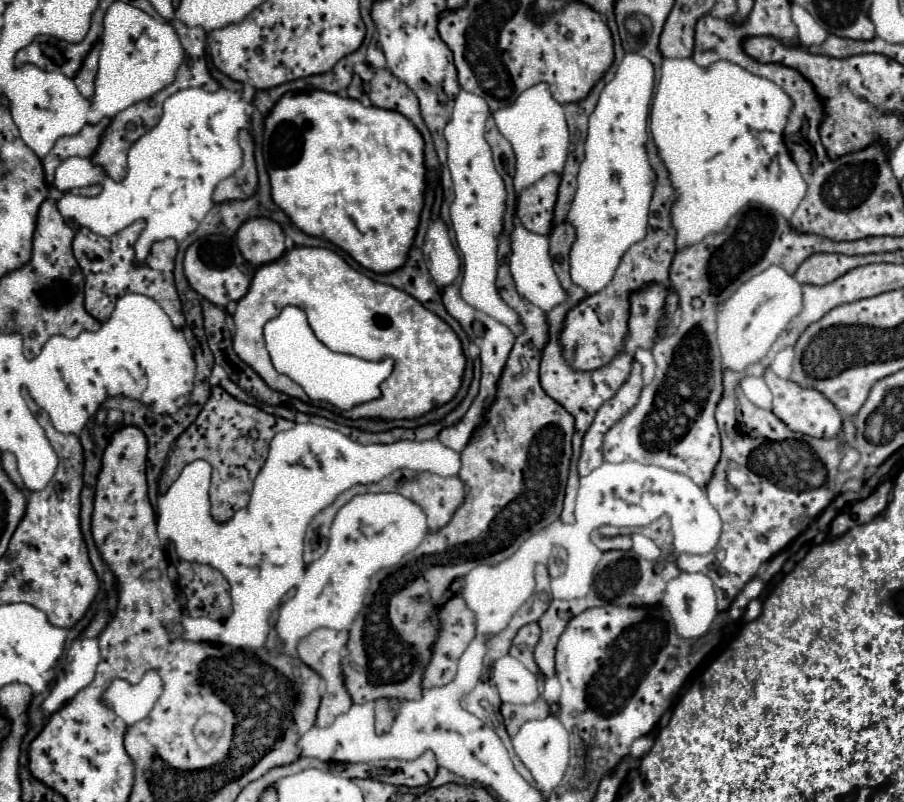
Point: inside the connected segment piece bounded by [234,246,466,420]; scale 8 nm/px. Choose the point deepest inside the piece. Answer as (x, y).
(350, 313)

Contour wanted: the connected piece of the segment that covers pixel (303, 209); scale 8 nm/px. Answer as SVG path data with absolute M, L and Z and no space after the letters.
M314 90L308 94L302 92L288 92L280 98L280 102L274 106L270 116L266 118L266 130L264 130L264 160L270 174L272 184L272 200L290 216L290 220L306 234L326 238L344 252L348 252L358 264L364 268L376 272L376 274L388 274L396 268L404 266L404 260L408 258L408 248L412 246L412 240L416 236L416 228L420 222L420 212L424 206L424 188L426 188L426 164L424 164L424 138L416 130L416 126L400 116L400 112L376 108L376 106L364 106L358 100L342 98L332 92Z

